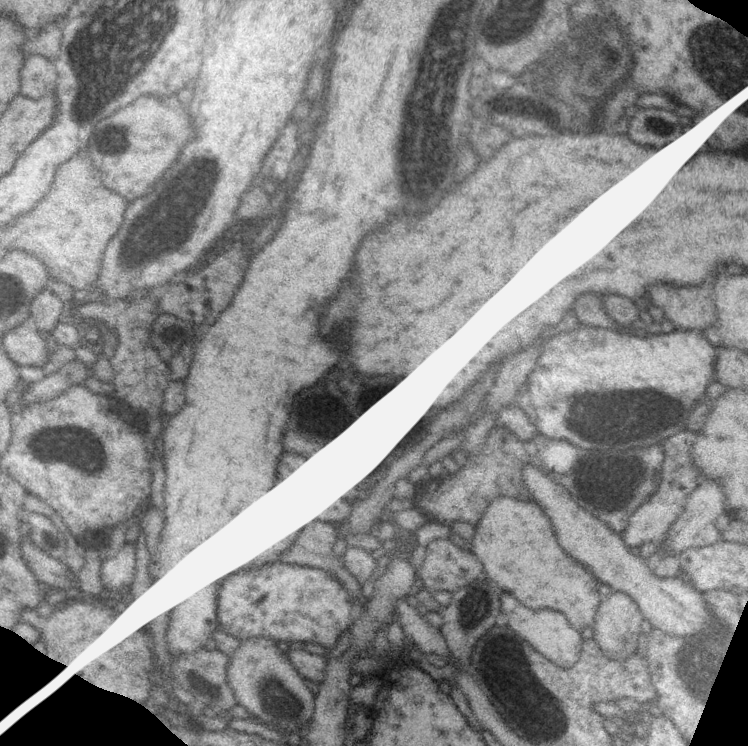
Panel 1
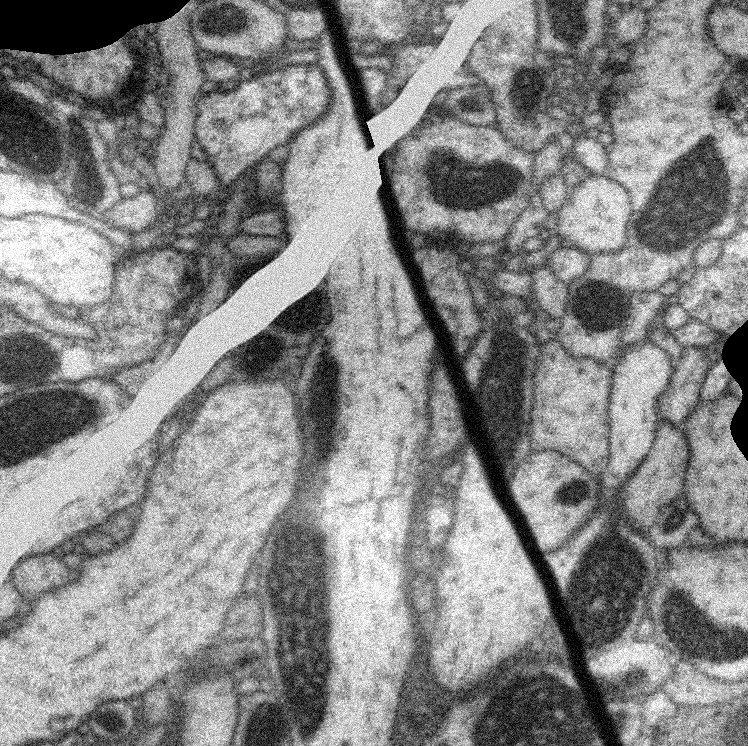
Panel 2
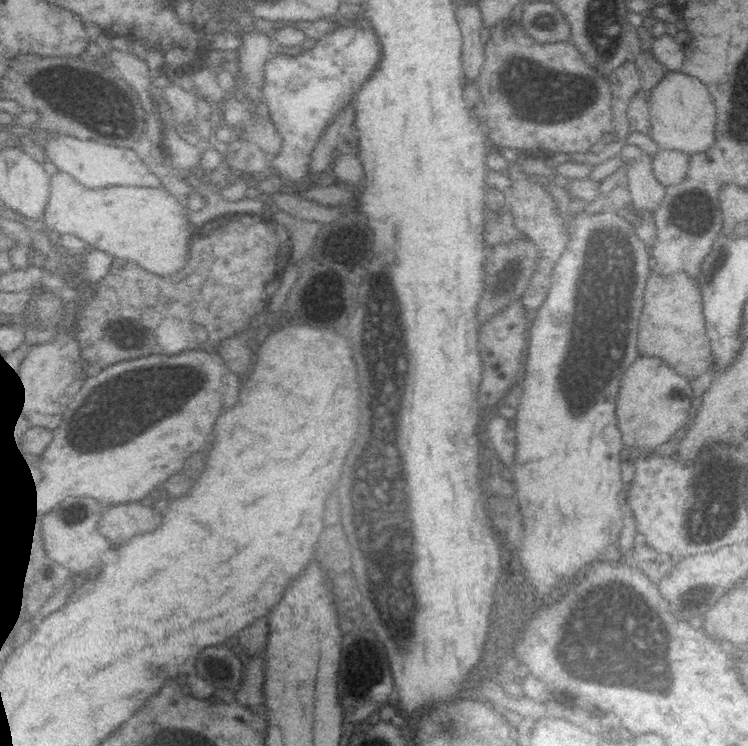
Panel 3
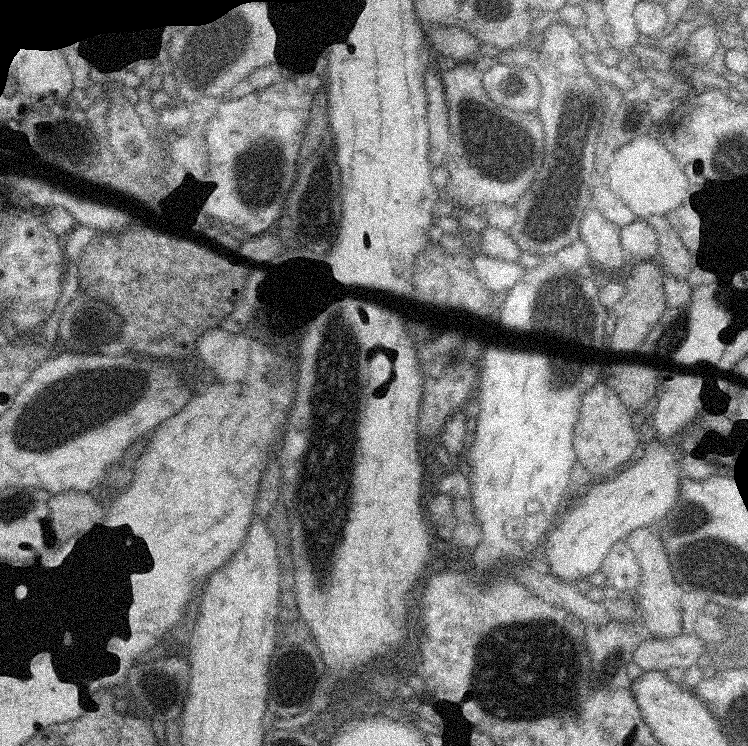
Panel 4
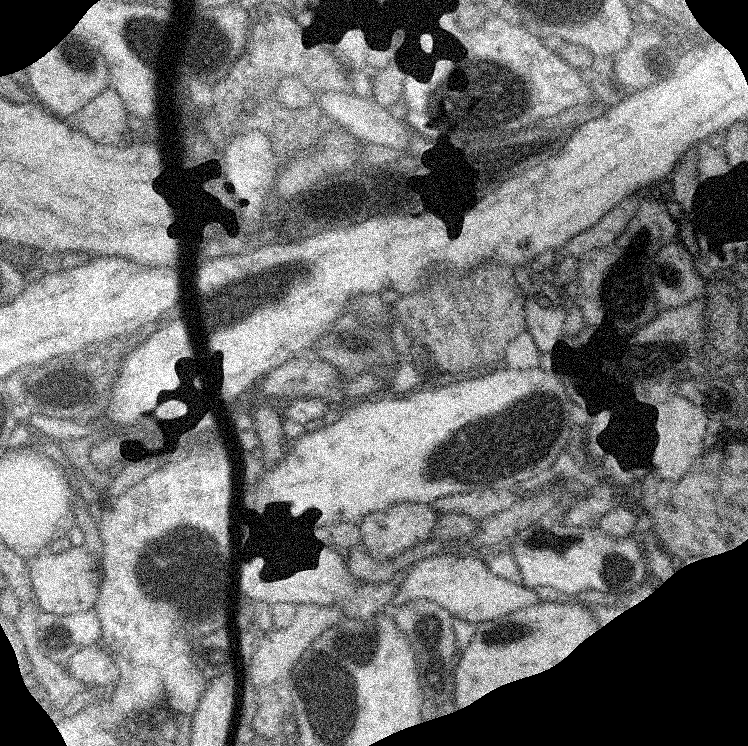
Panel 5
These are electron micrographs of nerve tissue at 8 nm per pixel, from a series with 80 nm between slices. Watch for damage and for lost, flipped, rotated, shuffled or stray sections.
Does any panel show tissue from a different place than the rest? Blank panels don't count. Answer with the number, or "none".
none

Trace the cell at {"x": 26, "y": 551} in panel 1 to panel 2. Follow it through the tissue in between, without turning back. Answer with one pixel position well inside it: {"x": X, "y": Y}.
{"x": 413, "y": 60}

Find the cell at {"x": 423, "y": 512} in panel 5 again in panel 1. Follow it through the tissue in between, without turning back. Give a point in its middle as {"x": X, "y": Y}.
{"x": 132, "y": 146}

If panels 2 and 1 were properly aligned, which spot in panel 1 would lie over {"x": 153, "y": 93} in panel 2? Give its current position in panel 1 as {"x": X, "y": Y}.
{"x": 378, "y": 672}

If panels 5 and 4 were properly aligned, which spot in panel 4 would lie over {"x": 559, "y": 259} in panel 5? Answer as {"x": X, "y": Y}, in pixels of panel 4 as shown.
{"x": 436, "y": 186}

